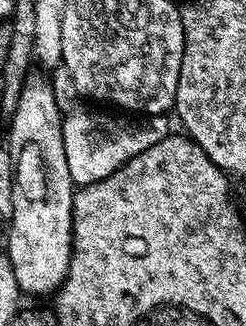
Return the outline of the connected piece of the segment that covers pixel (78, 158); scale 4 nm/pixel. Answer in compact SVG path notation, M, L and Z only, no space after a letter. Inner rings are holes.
M74 109L71 113L67 112L62 119L64 150L67 156L68 169L71 171L71 179L75 186L91 185L116 171L128 159L140 155L140 151L148 151L148 147L160 143L160 139L171 136L170 117L166 115L154 115L149 119L131 119L126 115L113 117L110 113L93 113L90 109Z

